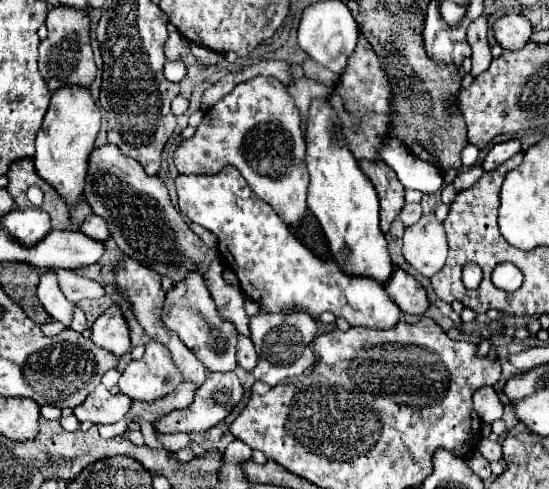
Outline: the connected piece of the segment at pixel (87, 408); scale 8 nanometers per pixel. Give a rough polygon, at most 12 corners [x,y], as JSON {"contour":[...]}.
{"contour":[[98,385],[82,405],[78,421],[116,423],[130,409],[130,397]]}

